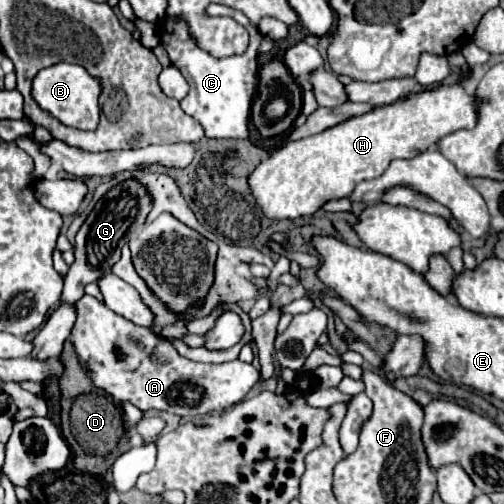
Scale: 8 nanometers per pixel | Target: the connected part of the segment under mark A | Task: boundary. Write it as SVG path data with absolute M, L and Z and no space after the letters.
M85 294L77 302L77 312L71 344L75 346L75 352L83 368L89 372L93 384L111 394L117 402L131 402L143 412L165 410L177 416L221 412L241 402L259 380L259 372L253 368L253 364L241 360L203 364L183 358L169 340L111 312L93 296Z

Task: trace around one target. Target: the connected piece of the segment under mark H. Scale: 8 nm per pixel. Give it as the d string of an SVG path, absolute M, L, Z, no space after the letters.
M461 84L439 86L437 90L413 94L389 106L379 106L373 112L345 120L345 124L327 128L321 134L287 142L283 148L279 148L273 156L263 160L253 170L253 174L247 180L249 192L269 220L295 220L301 216L309 216L321 210L323 204L327 204L329 200L347 198L359 182L379 178L389 168L391 160L413 158L429 148L435 148L441 136L447 136L449 132L457 132L463 128L473 128L473 124L477 124L477 98L467 94Z

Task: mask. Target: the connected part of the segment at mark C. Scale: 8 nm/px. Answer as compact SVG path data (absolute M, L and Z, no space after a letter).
M219 6L219 16L231 16L237 24L245 26L251 42L245 54L241 56L229 56L229 58L215 58L203 52L193 44L193 38L189 36L189 30L185 28L185 22L175 22L165 18L159 26L159 38L163 48L167 50L173 66L181 70L185 80L189 82L189 94L181 100L181 108L195 118L207 138L233 138L243 140L249 138L249 114L251 114L251 102L255 98L255 86L257 86L257 46L261 44L261 32L245 20L243 12L237 12L233 8Z

